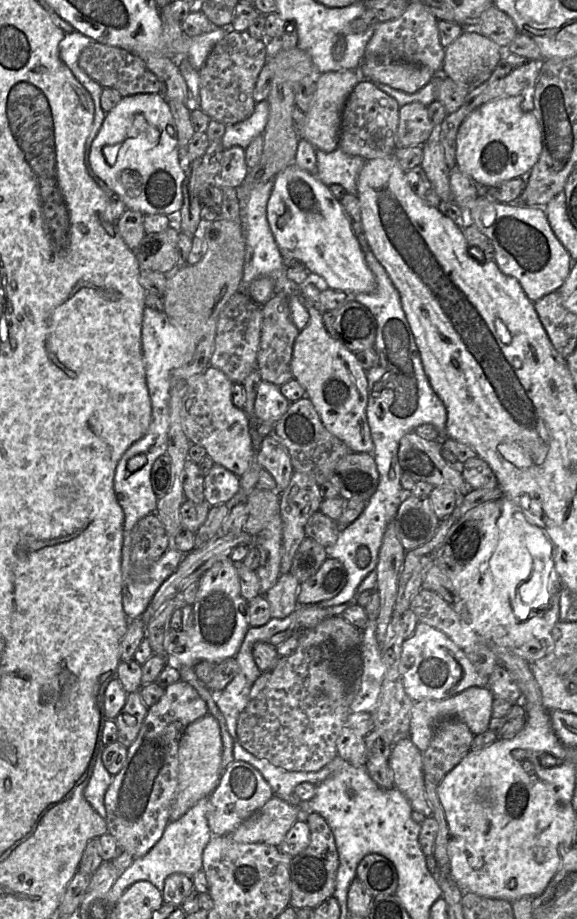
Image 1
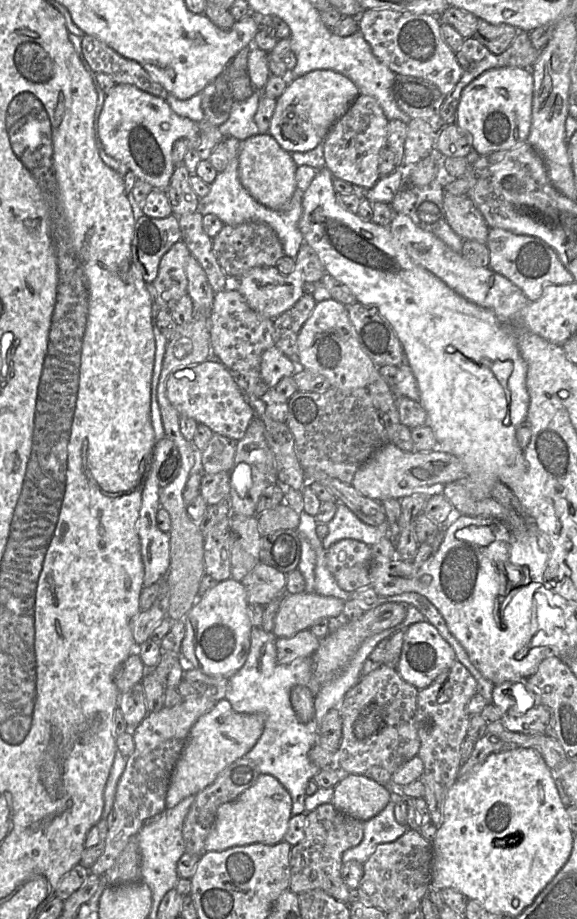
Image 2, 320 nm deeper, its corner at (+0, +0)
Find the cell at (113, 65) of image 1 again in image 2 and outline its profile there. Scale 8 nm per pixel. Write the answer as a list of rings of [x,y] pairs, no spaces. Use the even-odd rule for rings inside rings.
[[[87,34],[82,38],[81,45],[83,56],[95,73],[109,75],[115,84],[131,84],[167,99],[168,91],[153,80],[138,62],[121,56],[103,41]]]

